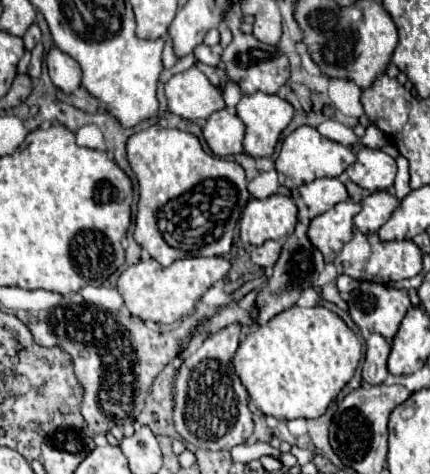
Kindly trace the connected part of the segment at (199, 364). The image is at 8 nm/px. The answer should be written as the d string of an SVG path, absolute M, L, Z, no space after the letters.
M228 325L212 333L178 369L174 423L178 433L192 445L208 451L230 451L244 443L252 431L252 413L248 409L248 391L234 371L232 357L238 349L240 325Z

